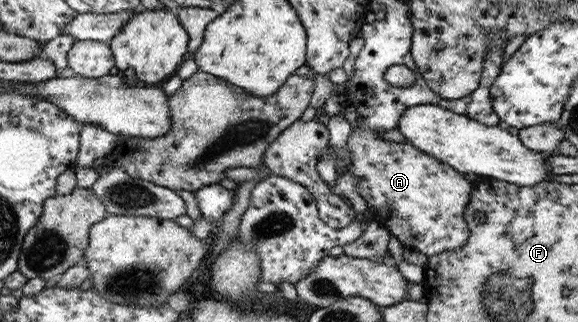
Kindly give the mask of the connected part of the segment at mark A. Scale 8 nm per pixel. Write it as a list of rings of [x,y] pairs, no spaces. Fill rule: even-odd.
[[[361,126],[352,130],[348,140],[347,148],[352,153],[352,159],[345,162],[345,168],[351,170],[357,178],[360,195],[366,200],[367,206],[375,210],[373,217],[382,220],[382,225],[402,242],[404,248],[420,251],[430,258],[440,253],[462,249],[467,244],[470,240],[470,227],[464,214],[470,204],[473,182],[468,182],[455,167],[441,163],[410,143],[382,140],[376,131],[370,128]]]

